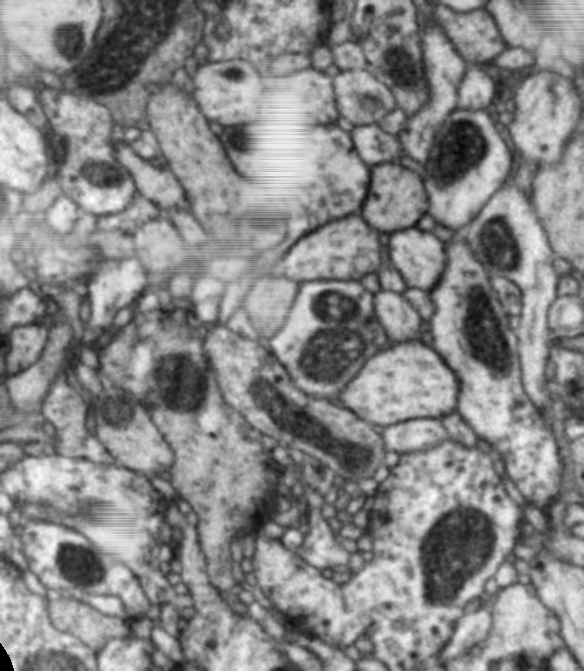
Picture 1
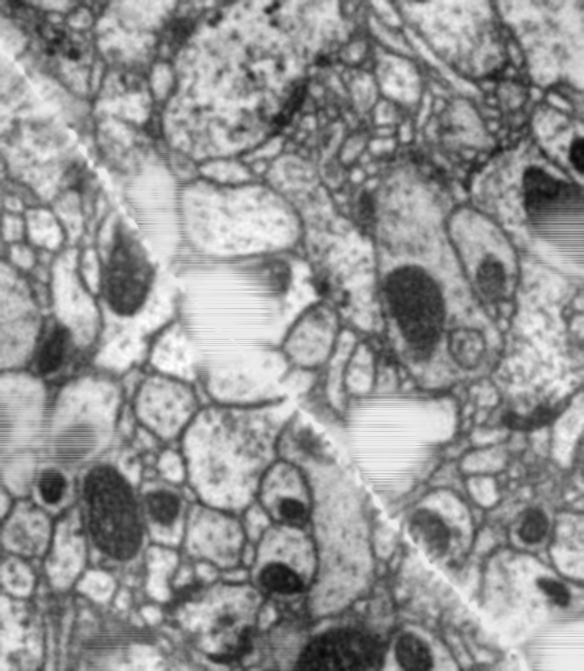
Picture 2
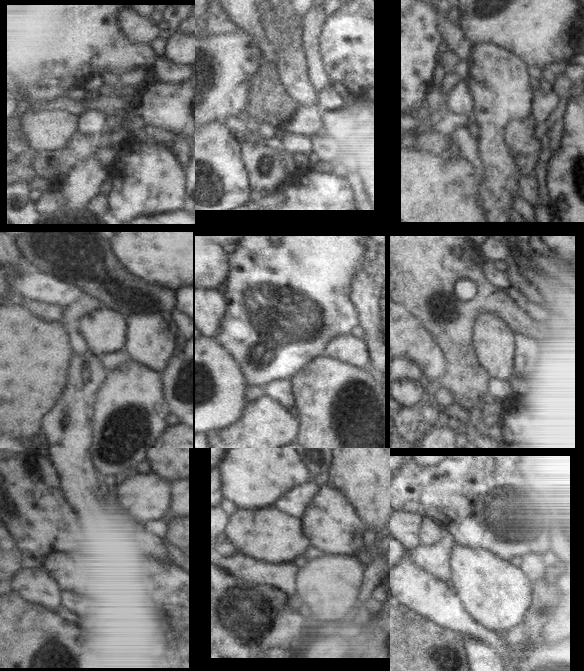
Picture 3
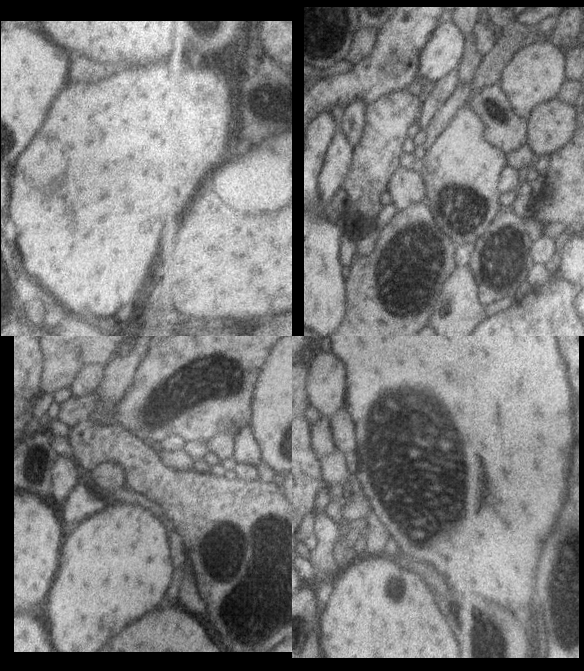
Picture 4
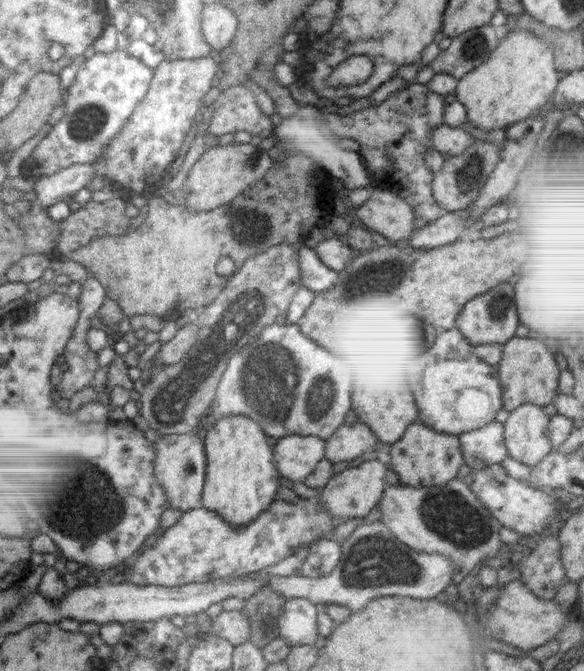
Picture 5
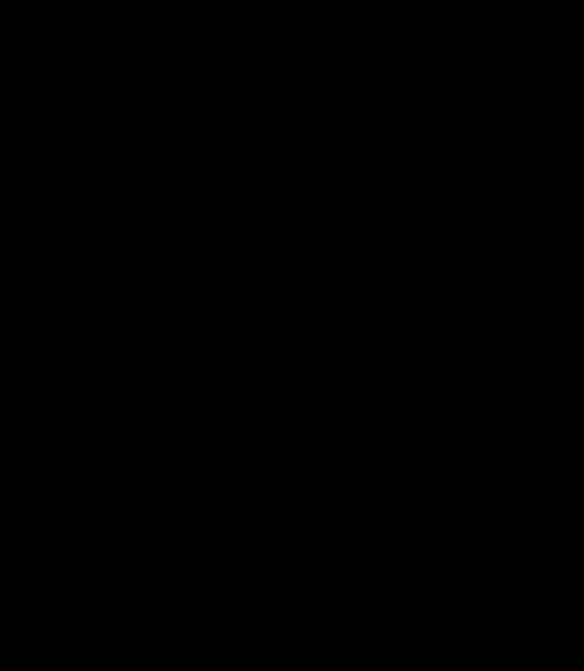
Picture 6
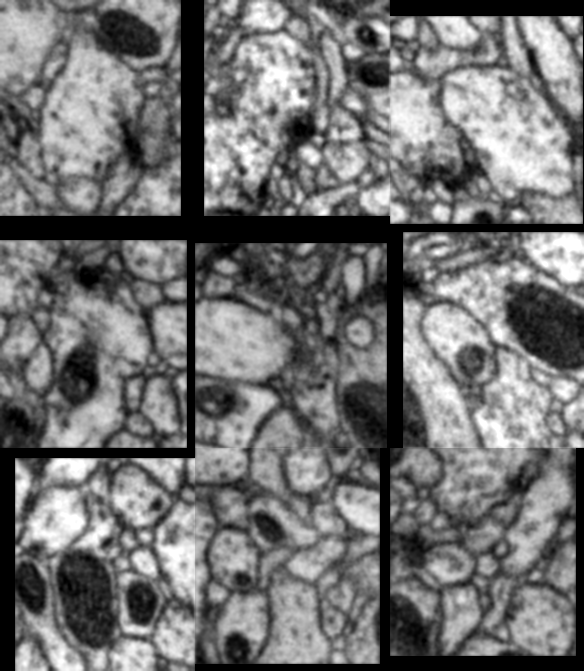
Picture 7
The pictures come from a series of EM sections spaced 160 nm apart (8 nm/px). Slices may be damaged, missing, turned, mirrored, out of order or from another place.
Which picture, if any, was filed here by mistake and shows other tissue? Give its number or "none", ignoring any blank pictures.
4

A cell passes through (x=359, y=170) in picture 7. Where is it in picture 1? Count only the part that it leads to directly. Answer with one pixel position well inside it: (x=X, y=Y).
(x=319, y=548)

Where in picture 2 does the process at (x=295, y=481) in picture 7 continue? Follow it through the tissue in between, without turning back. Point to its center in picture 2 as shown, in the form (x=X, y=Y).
(x=360, y=376)

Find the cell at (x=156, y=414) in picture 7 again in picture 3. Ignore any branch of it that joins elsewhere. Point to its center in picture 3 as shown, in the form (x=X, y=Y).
(x=207, y=308)

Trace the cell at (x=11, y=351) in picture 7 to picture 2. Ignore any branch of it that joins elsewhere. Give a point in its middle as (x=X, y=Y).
(x=68, y=208)

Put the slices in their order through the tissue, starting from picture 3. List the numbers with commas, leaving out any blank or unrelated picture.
3, 5, 1, 2, 7

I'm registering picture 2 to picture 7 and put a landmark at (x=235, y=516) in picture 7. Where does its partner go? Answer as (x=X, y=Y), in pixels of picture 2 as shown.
(x=285, y=441)

